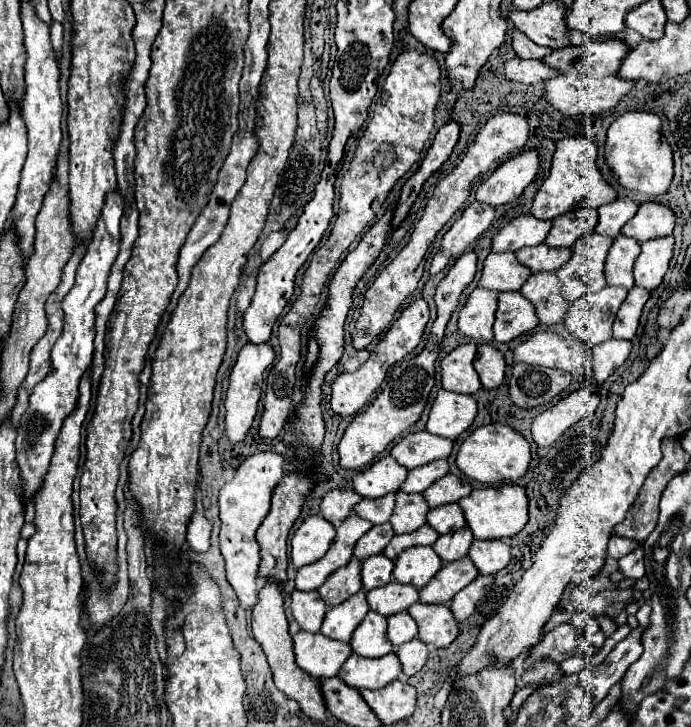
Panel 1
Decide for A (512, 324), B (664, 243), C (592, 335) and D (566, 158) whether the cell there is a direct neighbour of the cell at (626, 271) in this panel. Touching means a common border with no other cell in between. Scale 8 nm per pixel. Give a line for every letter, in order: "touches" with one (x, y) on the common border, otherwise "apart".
A: apart
B: touches (634, 263)
C: touches (618, 285)
D: apart

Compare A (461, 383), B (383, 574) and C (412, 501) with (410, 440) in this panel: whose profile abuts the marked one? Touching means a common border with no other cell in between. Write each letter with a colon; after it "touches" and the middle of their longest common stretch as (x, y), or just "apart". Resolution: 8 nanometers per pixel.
A: apart
B: apart
C: apart

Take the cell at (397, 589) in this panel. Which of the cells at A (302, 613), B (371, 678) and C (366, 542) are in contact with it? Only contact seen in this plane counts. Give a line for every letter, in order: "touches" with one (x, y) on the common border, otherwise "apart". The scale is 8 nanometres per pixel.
A: apart
B: apart
C: apart

